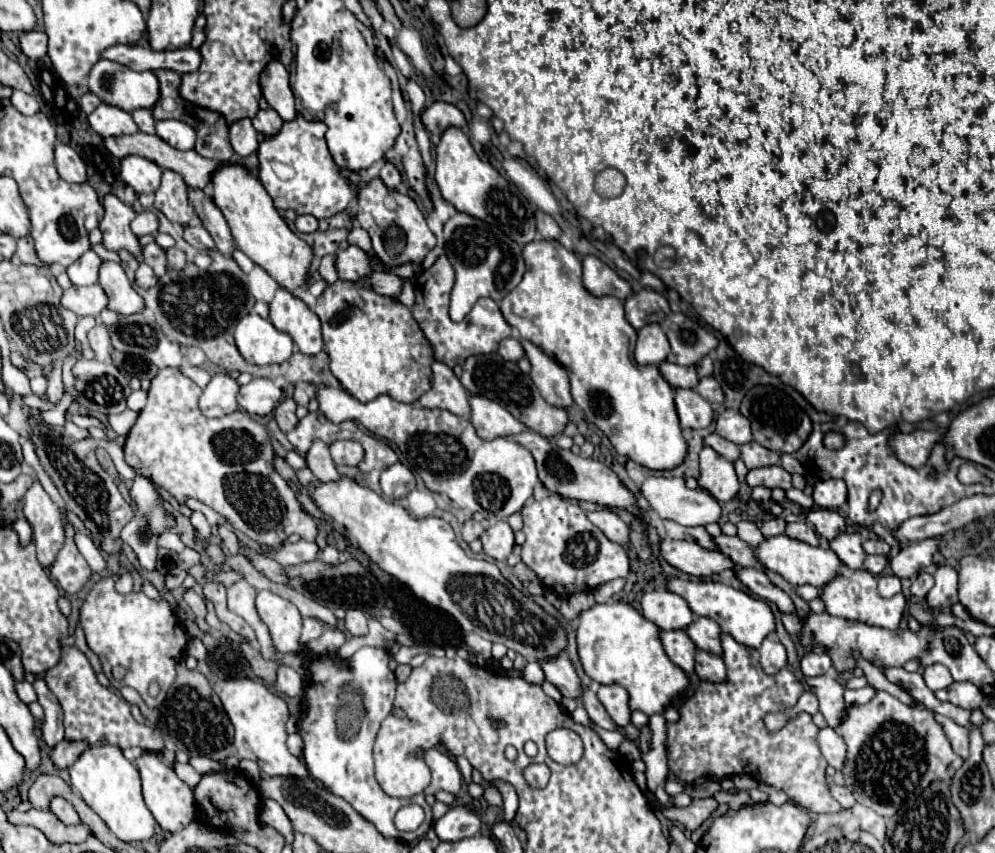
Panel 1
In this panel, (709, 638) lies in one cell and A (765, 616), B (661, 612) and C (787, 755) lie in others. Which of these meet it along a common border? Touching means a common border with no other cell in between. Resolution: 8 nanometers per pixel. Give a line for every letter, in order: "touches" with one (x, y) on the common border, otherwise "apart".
A: touches (712, 619)
B: touches (690, 622)
C: touches (720, 643)

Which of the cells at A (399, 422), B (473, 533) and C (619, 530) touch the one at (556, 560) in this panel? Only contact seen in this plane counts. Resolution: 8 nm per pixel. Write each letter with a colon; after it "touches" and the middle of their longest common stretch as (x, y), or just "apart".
A: touches (531, 497)
B: apart
C: touches (603, 531)

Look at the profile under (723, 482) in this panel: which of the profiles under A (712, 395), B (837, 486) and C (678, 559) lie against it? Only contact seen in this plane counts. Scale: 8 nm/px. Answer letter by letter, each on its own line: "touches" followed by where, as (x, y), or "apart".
A: apart
B: apart
C: apart

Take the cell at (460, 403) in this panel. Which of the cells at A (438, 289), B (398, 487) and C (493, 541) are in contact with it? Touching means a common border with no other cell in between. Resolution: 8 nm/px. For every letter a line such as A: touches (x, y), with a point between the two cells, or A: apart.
A: touches (443, 362)
B: apart
C: apart

